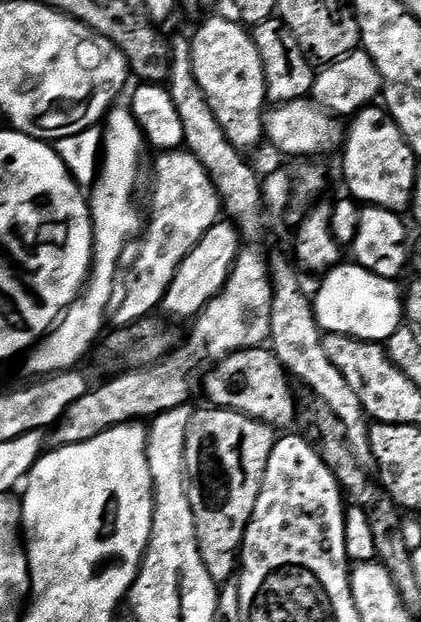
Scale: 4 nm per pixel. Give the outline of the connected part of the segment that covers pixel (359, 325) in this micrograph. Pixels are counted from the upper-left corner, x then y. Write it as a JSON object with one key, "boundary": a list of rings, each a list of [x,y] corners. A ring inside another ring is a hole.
{"boundary":[[[349,261],[324,276],[317,296],[312,296],[317,326],[330,335],[350,335],[368,343],[384,344],[403,325],[403,291],[392,279],[375,277]]]}

